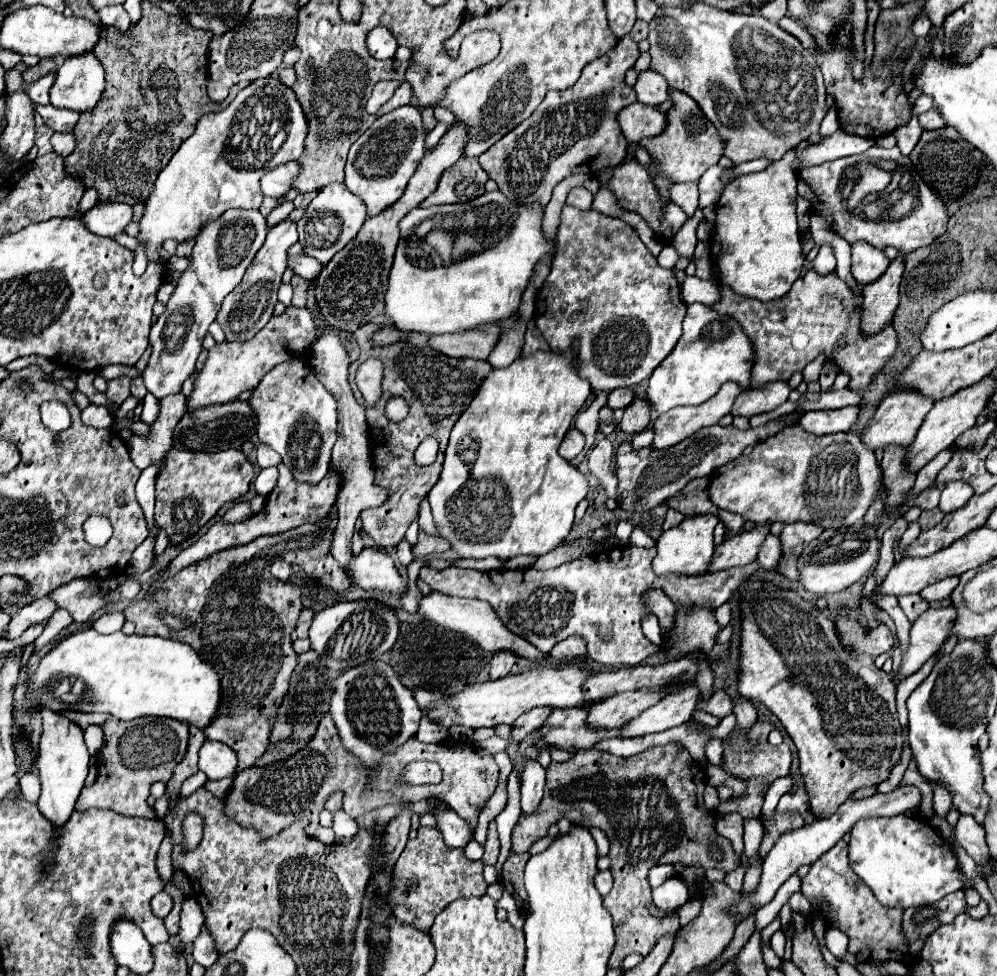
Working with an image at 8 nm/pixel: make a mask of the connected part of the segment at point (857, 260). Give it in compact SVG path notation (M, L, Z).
M862 240L852 244L852 276L862 282L870 284L876 278L882 276L882 272L888 268L890 260L886 254L872 244L866 244Z

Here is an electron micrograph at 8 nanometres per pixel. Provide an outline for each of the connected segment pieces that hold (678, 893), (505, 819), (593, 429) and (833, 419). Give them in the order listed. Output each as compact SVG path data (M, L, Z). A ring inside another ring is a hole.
M670 878L662 886L652 888L652 900L654 900L654 906L662 912L678 910L684 902L688 902L686 884L680 878Z
M510 740L510 744L508 744L506 752L508 752L508 754L510 754L510 757L512 758L512 764L514 766L514 769L509 775L507 782L508 802L504 810L495 818L497 831L499 833L499 839L501 843L500 854L495 864L495 869L498 874L498 881L501 881L502 879L501 877L502 866L510 853L512 845L511 842L512 830L516 822L518 821L520 813L522 813L520 805L521 800L520 783L515 766L515 756L516 753L518 752L518 742Z
M598 392L595 400L585 410L578 412L575 417L575 427L578 428L586 438L584 450L574 458L570 464L580 464L580 460L584 460L587 451L595 442L597 432L597 421L600 409L605 406L610 392Z
M846 406L840 410L812 410L804 412L798 424L810 434L834 434L834 432L848 432L854 430L858 422L860 406Z

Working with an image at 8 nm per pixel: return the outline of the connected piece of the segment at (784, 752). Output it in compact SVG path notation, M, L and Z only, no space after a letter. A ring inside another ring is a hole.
M758 720L755 725L748 730L748 739L754 742L752 748L747 748L744 752L724 752L724 766L726 766L726 772L728 774L734 774L736 778L744 778L748 780L748 790L746 790L746 796L740 798L740 800L734 800L730 798L728 802L722 802L718 812L720 814L730 814L730 812L740 812L744 818L758 818L760 816L760 808L762 808L762 802L764 802L764 796L762 796L762 790L766 784L774 782L776 778L782 778L788 774L790 770L790 764L792 764L792 752L785 743L780 746L771 746L765 741L765 733L767 729L770 729L769 723Z

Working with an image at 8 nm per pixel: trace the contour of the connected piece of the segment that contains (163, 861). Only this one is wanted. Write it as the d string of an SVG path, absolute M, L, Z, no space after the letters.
M168 828L164 832L166 832L166 836L164 836L162 844L160 844L160 852L158 852L156 864L158 864L158 872L162 874L162 880L168 882L174 876L174 866L172 866L172 836L170 836Z

